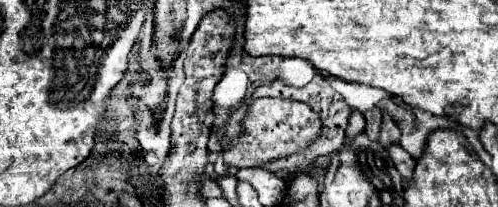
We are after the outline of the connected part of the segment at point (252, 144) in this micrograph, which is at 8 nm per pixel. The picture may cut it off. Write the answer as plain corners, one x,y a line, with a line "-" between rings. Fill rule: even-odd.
255,99
249,105
249,115
243,121
245,133
231,143
231,147
223,153
225,163
233,167
257,167
281,155
291,155
295,151
305,149
321,131
319,113
307,107
301,101
287,99

